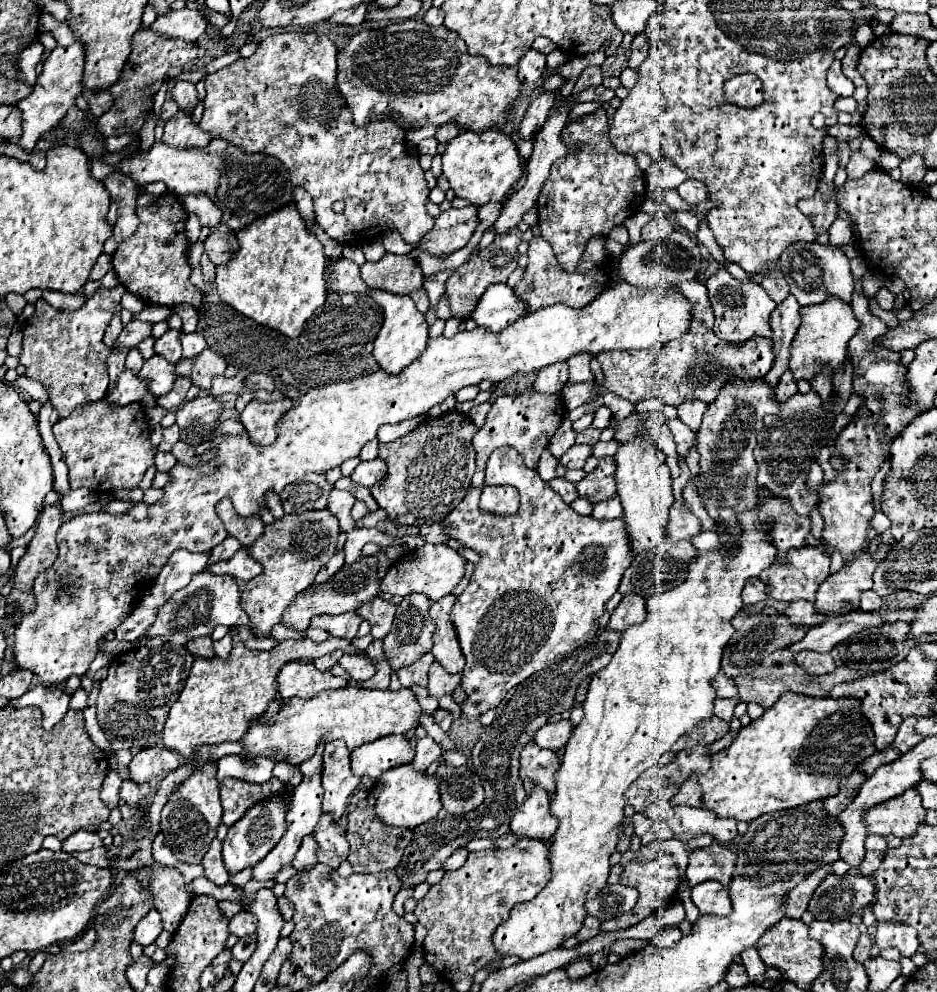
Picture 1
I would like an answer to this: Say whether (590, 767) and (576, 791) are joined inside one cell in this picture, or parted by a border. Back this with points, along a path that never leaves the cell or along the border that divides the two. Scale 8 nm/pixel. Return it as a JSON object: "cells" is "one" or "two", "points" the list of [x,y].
{"cells":"one","points":[[591,783]]}

